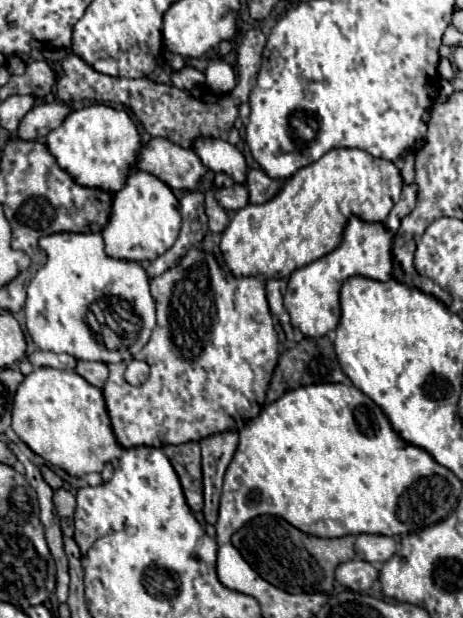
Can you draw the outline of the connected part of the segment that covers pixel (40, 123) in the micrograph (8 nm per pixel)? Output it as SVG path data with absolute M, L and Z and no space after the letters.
M41 103L25 115L25 119L17 129L17 137L27 141L43 139L47 131L57 129L57 125L61 125L61 121L65 121L69 113L71 113L71 107L65 103Z

